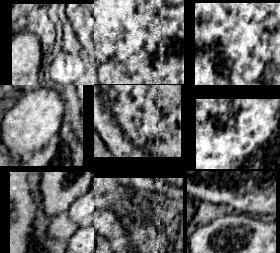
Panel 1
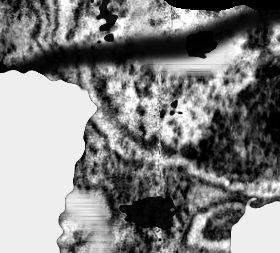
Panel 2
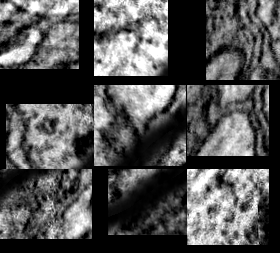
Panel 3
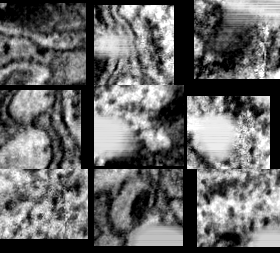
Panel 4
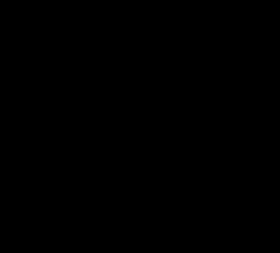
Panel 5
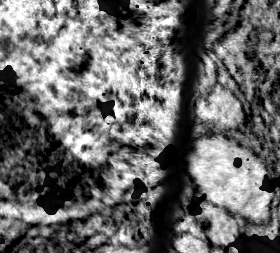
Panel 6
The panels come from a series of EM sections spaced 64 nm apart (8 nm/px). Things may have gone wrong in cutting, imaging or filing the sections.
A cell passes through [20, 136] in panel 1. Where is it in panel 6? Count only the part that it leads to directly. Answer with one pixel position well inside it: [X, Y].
[232, 178]

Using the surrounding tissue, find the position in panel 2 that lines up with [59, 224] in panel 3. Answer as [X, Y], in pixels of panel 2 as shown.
[166, 248]

